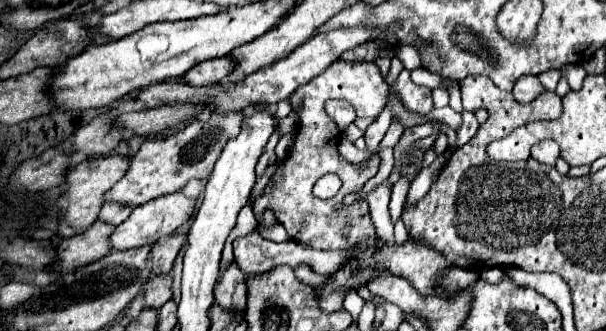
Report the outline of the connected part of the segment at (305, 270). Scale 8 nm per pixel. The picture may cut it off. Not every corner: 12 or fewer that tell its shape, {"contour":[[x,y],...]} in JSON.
{"contour":[[299,264],[295,278],[301,284],[321,288],[329,282],[327,274],[313,272],[311,266]]}

